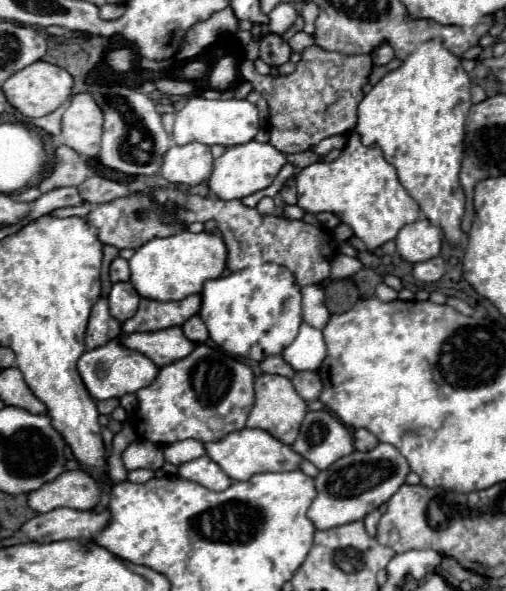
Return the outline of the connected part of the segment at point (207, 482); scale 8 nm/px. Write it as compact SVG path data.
M201 456L197 460L181 464L179 476L195 484L201 484L213 492L221 492L231 484L231 478L225 476L225 472L209 456Z

